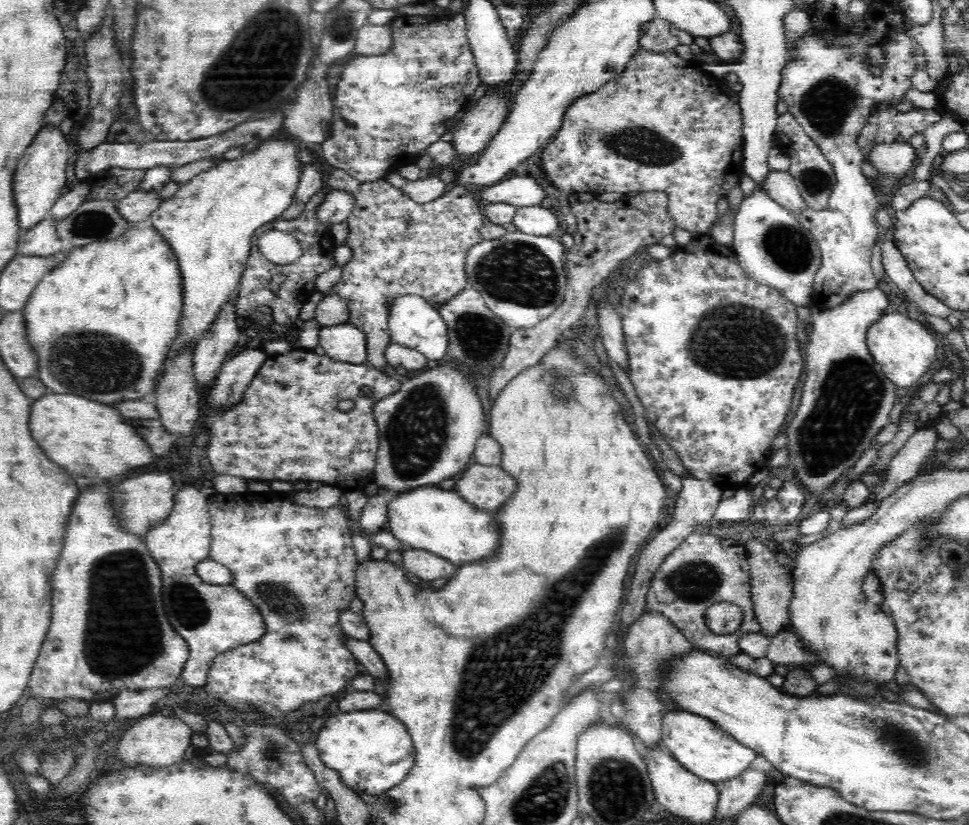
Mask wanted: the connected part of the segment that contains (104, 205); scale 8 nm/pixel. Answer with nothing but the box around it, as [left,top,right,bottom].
[55,200,134,248]

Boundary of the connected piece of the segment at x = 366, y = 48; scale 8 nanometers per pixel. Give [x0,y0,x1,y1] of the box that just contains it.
[354,25,393,56]

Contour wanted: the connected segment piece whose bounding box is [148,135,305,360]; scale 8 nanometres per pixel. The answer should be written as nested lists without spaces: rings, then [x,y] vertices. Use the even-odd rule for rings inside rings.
[[[281,135],[266,139],[254,151],[241,158],[222,161],[214,168],[205,170],[183,183],[172,197],[163,200],[154,214],[149,216],[148,223],[174,251],[181,267],[184,286],[184,306],[179,331],[167,360],[172,360],[174,354],[184,350],[186,346],[196,346],[202,334],[206,334],[207,327],[218,318],[222,306],[230,300],[230,296],[239,292],[242,274],[246,269],[250,252],[254,250],[253,234],[274,219],[278,219],[292,204],[294,193],[297,192],[301,170],[305,166],[297,159],[298,143],[297,139],[284,138]]]

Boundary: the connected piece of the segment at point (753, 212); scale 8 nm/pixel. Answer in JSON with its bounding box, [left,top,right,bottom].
[732,187,822,306]

